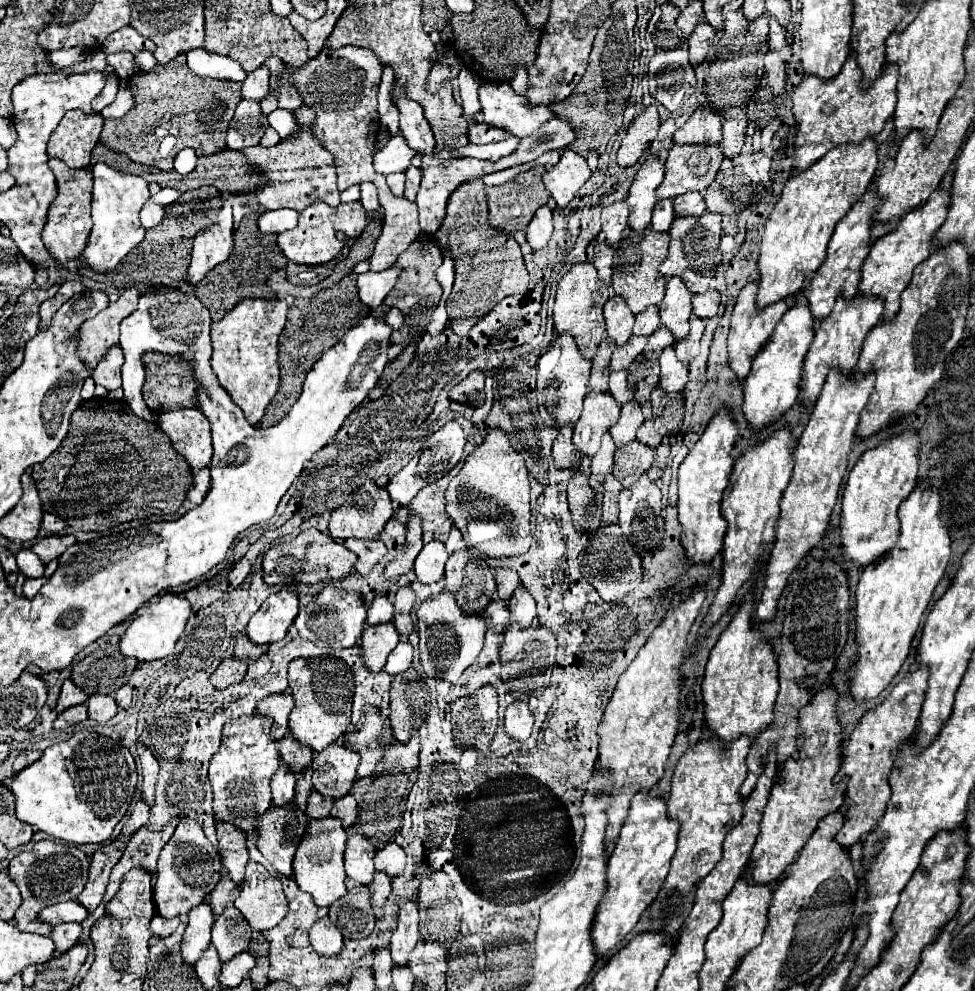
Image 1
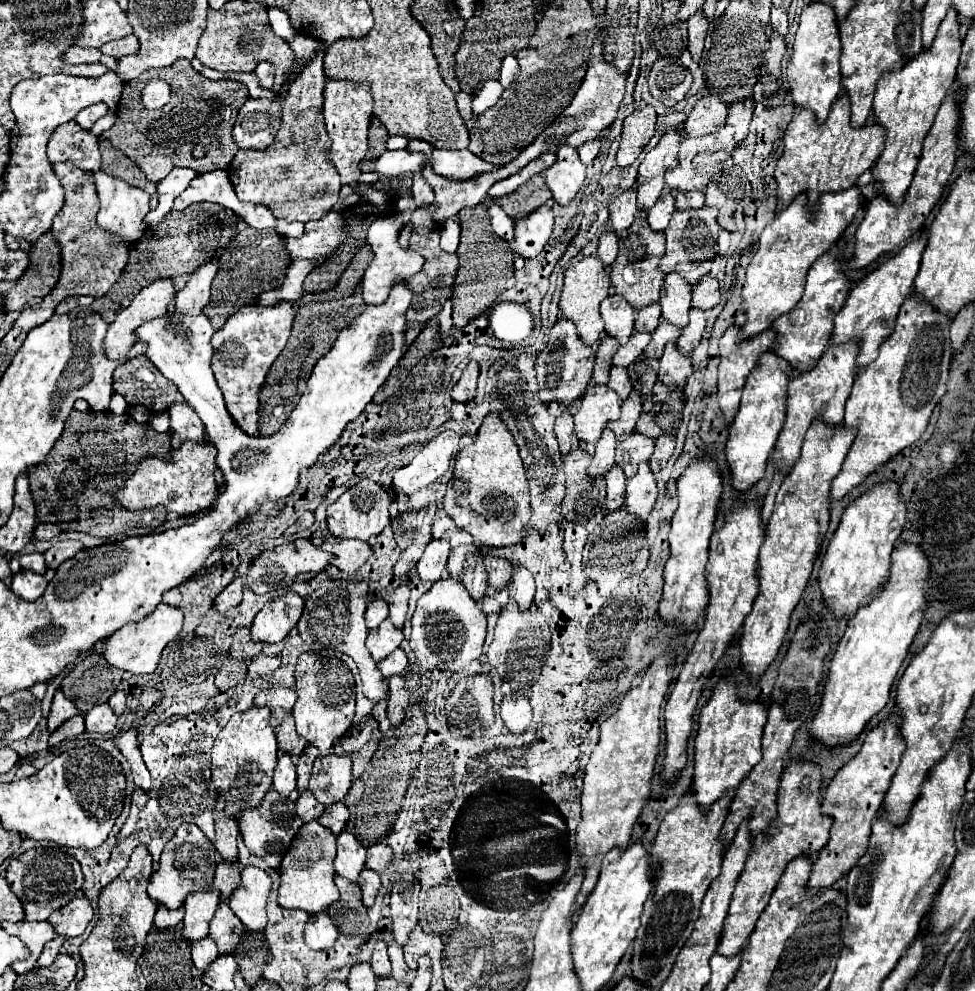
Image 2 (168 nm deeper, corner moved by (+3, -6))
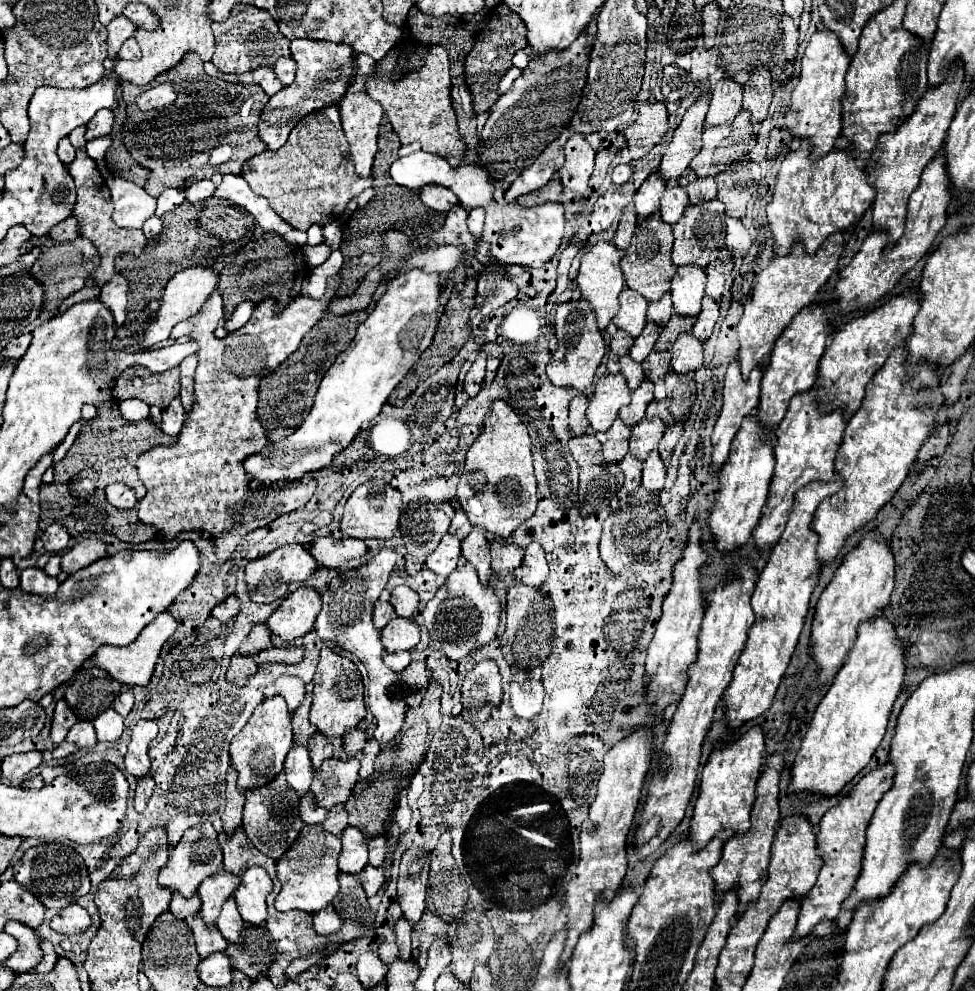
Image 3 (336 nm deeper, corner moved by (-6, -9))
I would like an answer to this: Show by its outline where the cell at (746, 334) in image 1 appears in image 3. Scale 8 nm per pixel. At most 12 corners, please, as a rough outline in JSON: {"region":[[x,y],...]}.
{"region":[[729,362],[723,408],[713,430],[713,468],[721,468],[743,416],[759,404],[763,370],[743,380]]}

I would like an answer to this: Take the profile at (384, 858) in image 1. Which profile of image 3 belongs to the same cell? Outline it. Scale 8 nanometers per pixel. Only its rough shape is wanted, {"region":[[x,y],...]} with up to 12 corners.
{"region":[[385,836],[369,840],[369,864],[383,866],[387,854]]}

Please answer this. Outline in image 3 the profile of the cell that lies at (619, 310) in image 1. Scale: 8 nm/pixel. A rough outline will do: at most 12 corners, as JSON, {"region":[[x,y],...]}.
{"region":[[625,288],[619,296],[617,328],[637,338],[645,328],[643,296]]}

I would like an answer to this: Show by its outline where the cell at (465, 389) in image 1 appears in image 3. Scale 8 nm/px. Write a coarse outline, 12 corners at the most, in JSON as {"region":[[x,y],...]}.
{"region":[[479,352],[465,376],[465,392],[473,398],[483,386],[485,352]]}

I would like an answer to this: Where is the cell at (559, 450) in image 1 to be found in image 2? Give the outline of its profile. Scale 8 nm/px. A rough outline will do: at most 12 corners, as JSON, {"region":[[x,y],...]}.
{"region":[[570,411],[556,419],[554,433],[562,455],[578,445]]}

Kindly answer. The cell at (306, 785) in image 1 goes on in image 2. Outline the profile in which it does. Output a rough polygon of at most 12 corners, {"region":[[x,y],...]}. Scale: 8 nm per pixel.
{"region":[[308,745],[296,761],[298,791],[306,791],[312,763],[320,755]]}

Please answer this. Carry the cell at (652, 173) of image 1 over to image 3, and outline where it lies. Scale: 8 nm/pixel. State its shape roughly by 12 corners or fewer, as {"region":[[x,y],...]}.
{"region":[[703,94],[683,116],[661,158],[665,182],[683,176],[701,150],[709,108]]}

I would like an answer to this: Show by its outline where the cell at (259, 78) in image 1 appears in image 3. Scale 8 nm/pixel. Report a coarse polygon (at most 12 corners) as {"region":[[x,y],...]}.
{"region":[[279,58],[273,70],[283,86],[295,78],[295,60]]}

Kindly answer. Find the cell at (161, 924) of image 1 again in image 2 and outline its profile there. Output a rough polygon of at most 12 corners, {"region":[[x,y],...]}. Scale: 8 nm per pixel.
{"region":[[160,905],[154,917],[158,929],[172,929],[182,921],[184,907]]}

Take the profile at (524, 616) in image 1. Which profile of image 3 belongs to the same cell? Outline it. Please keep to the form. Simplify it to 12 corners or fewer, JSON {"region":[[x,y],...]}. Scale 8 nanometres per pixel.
{"region":[[539,544],[525,550],[519,568],[523,584],[539,588],[549,566]]}

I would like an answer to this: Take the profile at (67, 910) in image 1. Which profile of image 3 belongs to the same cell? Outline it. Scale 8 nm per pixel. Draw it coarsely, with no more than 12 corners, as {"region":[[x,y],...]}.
{"region":[[17,920],[5,932],[19,950],[5,962],[15,974],[33,970],[43,958],[41,938]]}

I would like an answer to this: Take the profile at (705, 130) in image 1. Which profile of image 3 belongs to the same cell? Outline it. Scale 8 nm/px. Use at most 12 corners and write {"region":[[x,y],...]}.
{"region":[[721,80],[711,92],[705,126],[731,124],[743,88]]}

